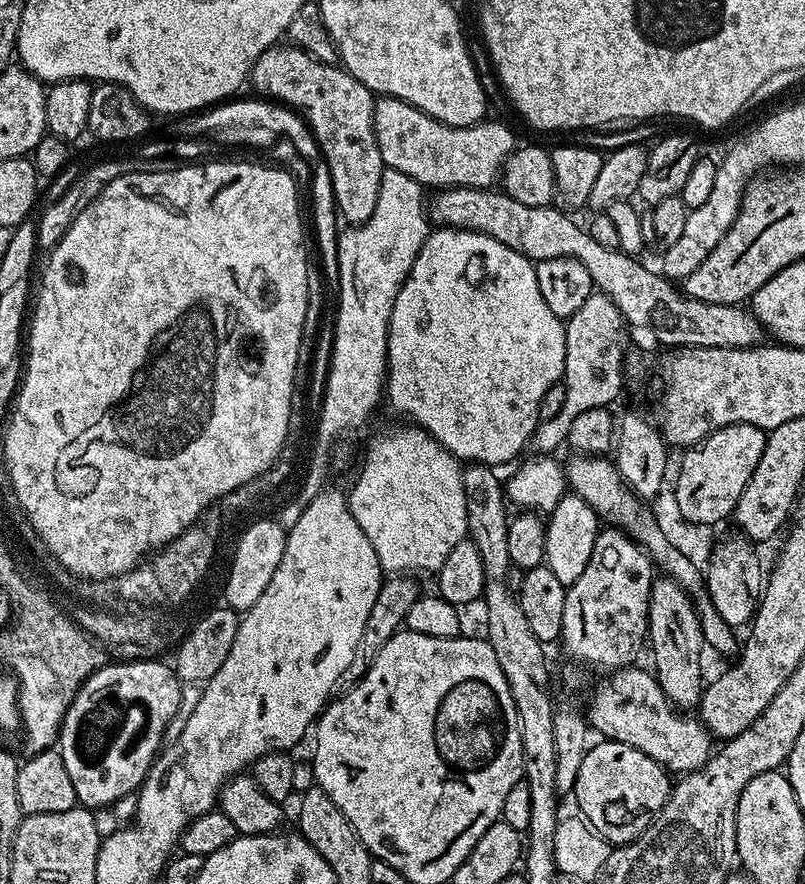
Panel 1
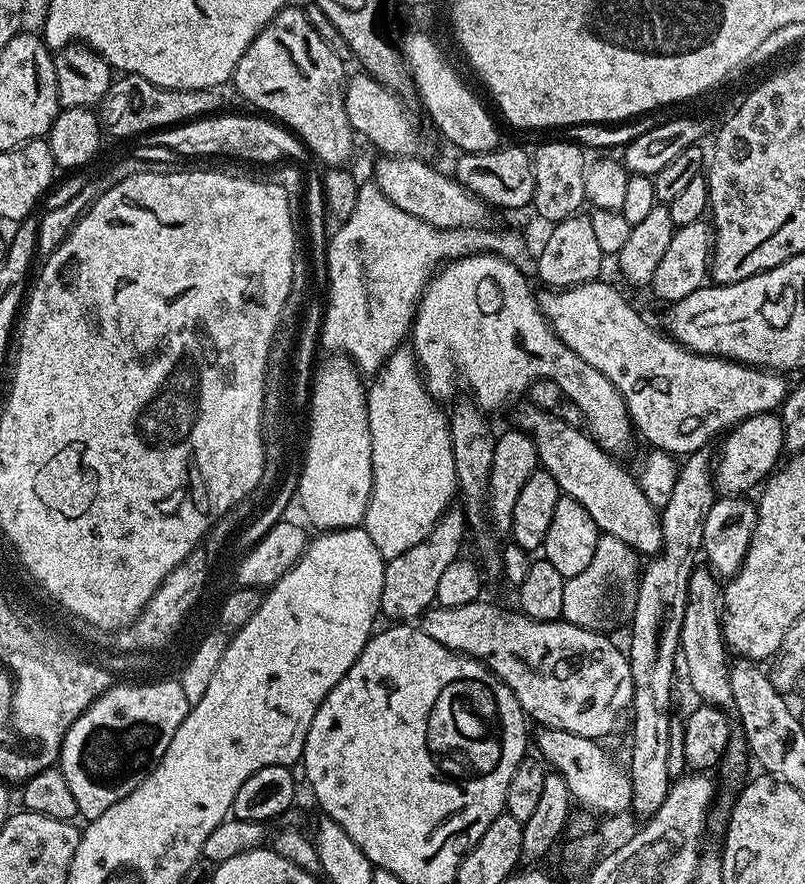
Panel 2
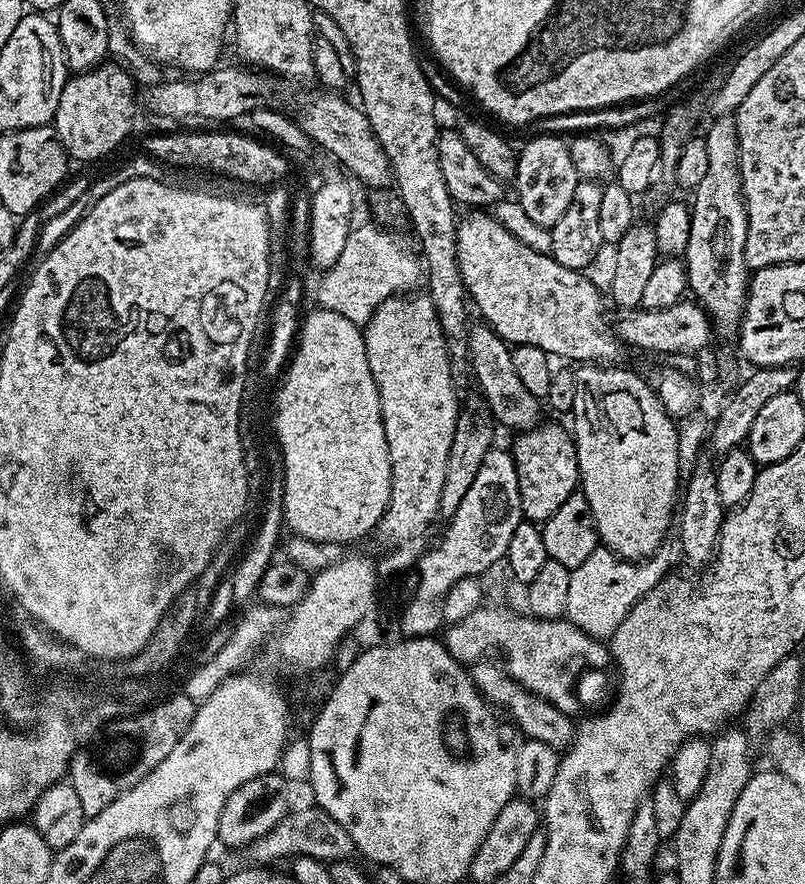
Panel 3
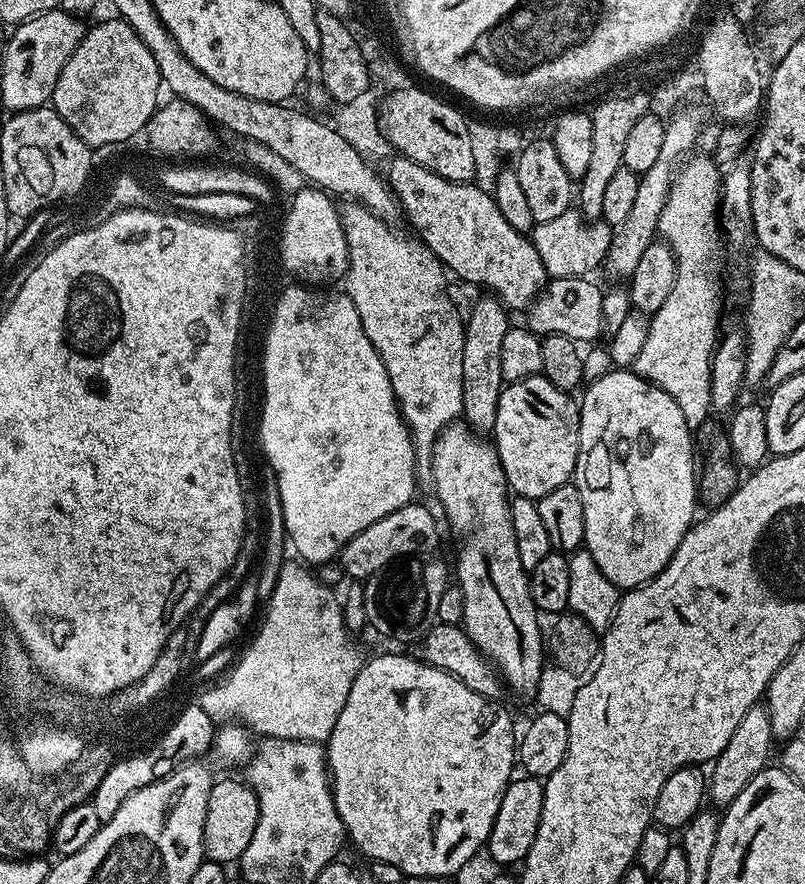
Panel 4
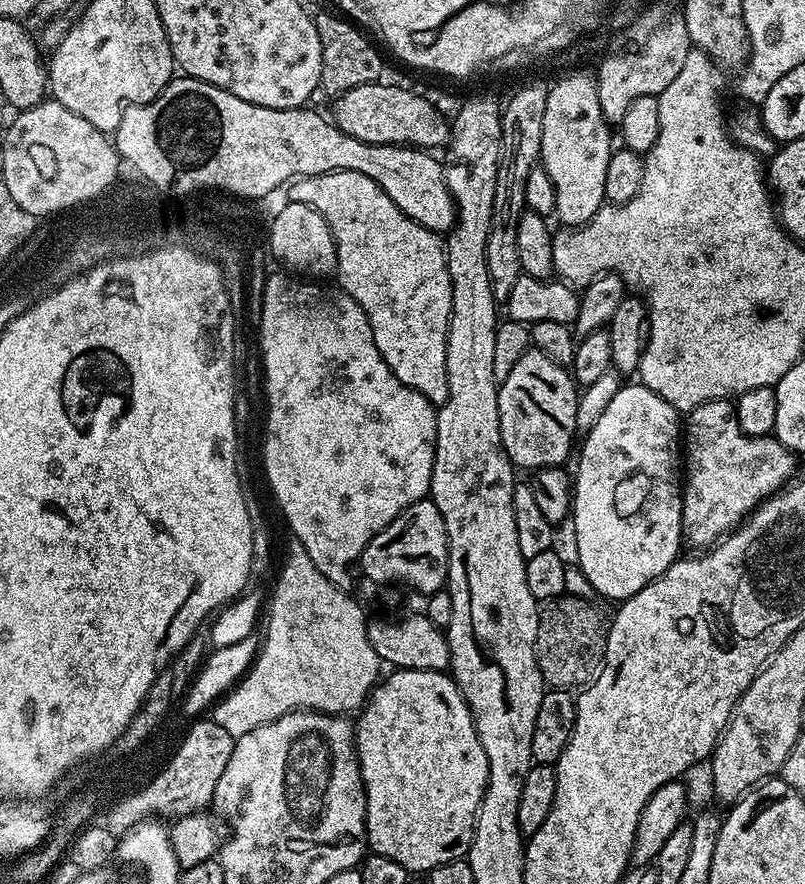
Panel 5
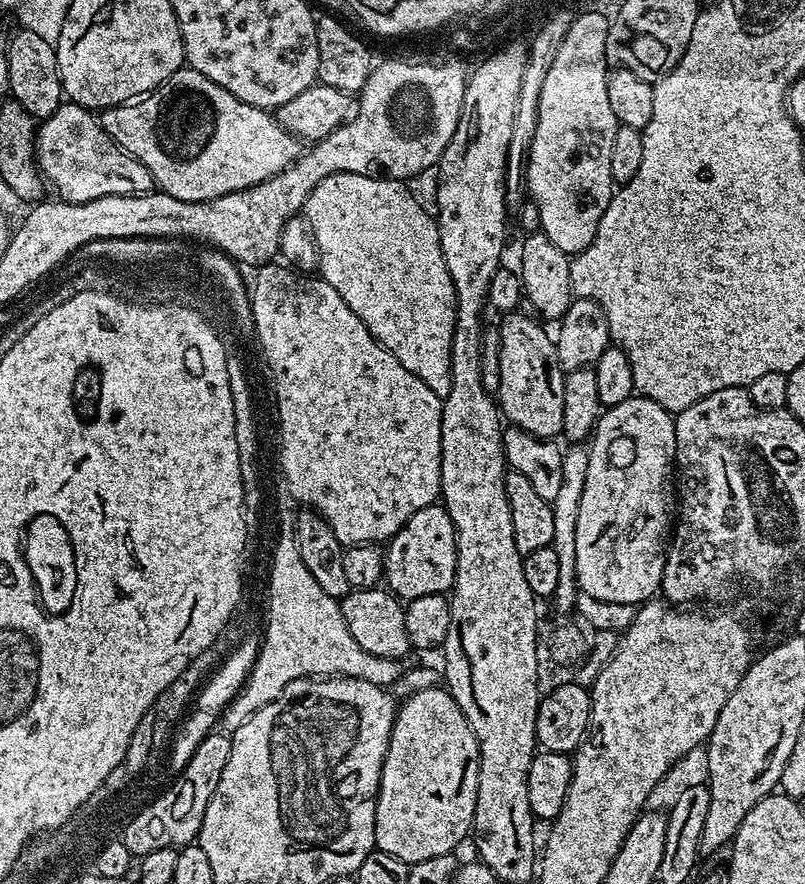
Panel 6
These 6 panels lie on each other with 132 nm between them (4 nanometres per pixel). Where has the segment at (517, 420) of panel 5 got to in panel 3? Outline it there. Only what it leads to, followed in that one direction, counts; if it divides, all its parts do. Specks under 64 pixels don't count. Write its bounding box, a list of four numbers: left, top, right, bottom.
[510,422,580,522]

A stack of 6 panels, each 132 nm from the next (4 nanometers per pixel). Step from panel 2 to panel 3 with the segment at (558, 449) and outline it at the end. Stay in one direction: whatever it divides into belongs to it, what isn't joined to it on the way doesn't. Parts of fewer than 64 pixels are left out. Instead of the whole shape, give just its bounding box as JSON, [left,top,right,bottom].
[467,320,542,432]

